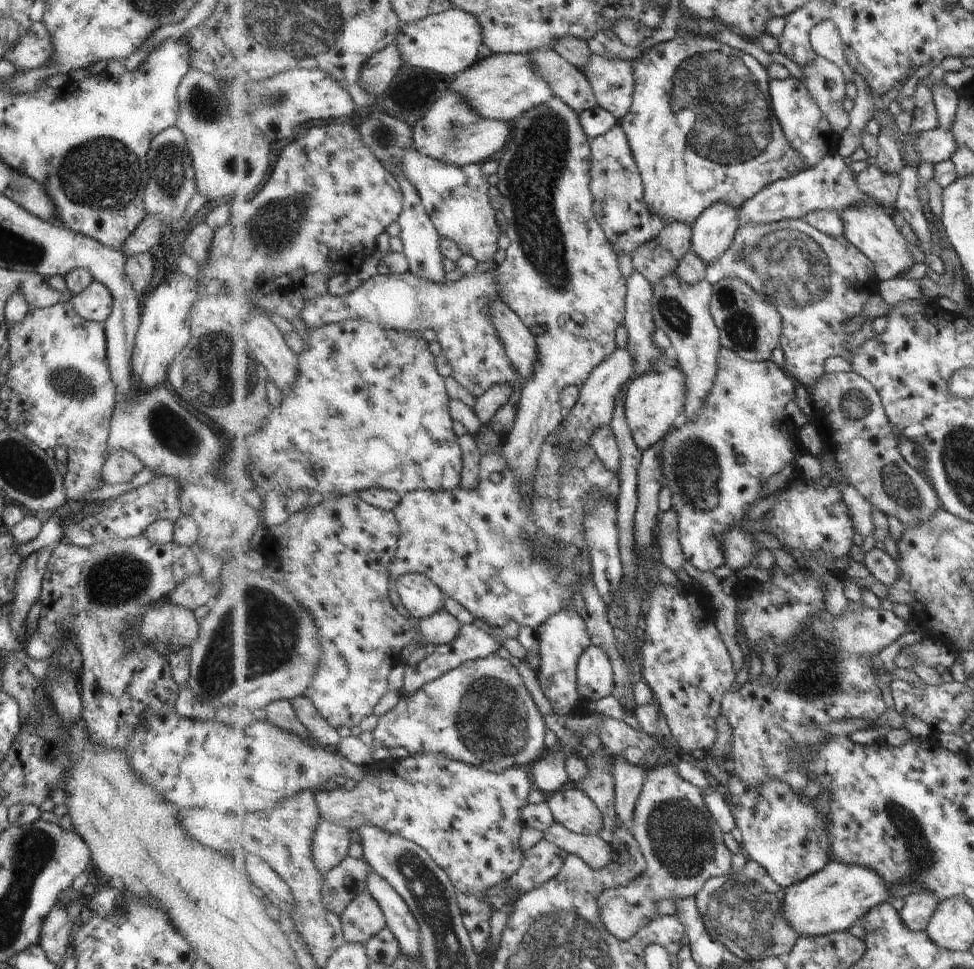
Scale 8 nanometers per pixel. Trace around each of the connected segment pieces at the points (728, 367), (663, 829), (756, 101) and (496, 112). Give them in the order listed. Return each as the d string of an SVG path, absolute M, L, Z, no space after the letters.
M722 347L719 360L718 360L718 373L716 378L716 384L713 387L712 393L708 396L708 400L704 404L704 408L701 409L700 416L694 421L683 418L680 424L675 427L664 438L665 448L662 452L662 463L664 468L664 475L666 476L666 484L671 489L672 493L672 508L678 512L679 517L679 530L681 546L683 547L686 560L693 565L697 570L701 572L712 572L717 570L719 566L726 564L725 550L723 548L723 533L733 527L738 527L743 520L747 520L747 506L749 504L755 504L759 502L759 488L763 486L764 482L767 482L771 476L779 474L789 462L791 464L796 463L795 458L799 452L805 452L806 450L802 440L800 439L800 428L795 426L793 420L787 414L787 404L791 400L795 400L795 388L797 387L797 380L793 378L791 374L788 374L783 367L777 366L772 361L750 361L743 358L740 354L737 354L734 350Z
M659 765L648 770L648 781L645 783L641 796L637 801L633 836L637 839L640 849L648 862L647 870L636 881L624 881L616 889L606 890L598 899L601 916L608 929L617 938L628 941L636 935L642 926L648 925L653 917L661 915L656 902L661 899L677 897L695 897L704 888L709 879L728 875L733 870L733 855L723 842L724 830L711 814L703 791L691 782L679 776L676 766Z
M678 33L673 40L654 45L644 57L636 58L633 62L634 75L636 76L636 93L634 94L632 109L627 116L618 119L618 121L625 134L628 135L633 156L644 180L648 207L653 214L664 219L666 225L682 222L692 228L705 210L711 209L718 202L724 202L736 209L740 209L748 200L756 197L766 186L806 170L804 156L789 142L776 112L773 110L769 69L763 66L753 55L721 43L715 38L701 36L693 38Z
M527 53L492 54L481 58L465 72L457 73L449 88L460 94L479 116L508 124L555 96L551 85L534 71L532 57Z

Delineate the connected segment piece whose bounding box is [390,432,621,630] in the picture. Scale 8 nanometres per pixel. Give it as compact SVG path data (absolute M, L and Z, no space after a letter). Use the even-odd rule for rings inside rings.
M556 432L551 433L548 436L548 440L544 442L544 448L540 452L540 464L538 465L536 476L536 494L533 498L534 502L529 503L520 492L520 481L516 478L516 475L510 470L506 460L502 457L501 449L500 445L494 453L482 455L480 462L482 473L479 486L476 489L467 490L457 488L451 491L442 490L439 492L413 491L402 495L400 505L394 510L397 520L400 523L402 533L400 536L400 548L396 550L396 558L390 565L391 588L394 590L396 586L395 580L402 577L405 573L423 573L425 576L433 579L433 582L436 582L436 585L440 586L441 590L447 596L461 604L474 616L474 618L483 619L493 627L504 627L509 623L517 623L521 626L530 626L532 629L537 630L540 625L547 621L552 615L560 613L564 608L572 608L574 586L579 581L584 583L587 577L593 575L586 534L584 533L584 500L593 491L603 491L617 503L619 493L621 492L620 478L616 474L613 474L613 472L603 464L603 461L598 457L596 450L591 445L588 445L582 451L572 453L565 457L562 454L564 447L560 446L560 441L556 436ZM494 471L500 475L501 480L498 483L491 480L491 474L493 474Z

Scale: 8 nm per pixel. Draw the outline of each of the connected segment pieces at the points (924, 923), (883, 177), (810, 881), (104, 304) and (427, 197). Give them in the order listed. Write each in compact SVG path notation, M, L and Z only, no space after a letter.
M928 889L907 897L900 910L905 926L908 926L912 931L926 931L929 921L932 920L940 903L938 896Z
M877 166L868 167L857 175L860 189L887 206L888 211L894 211L894 204L901 188L902 180L899 174L887 175Z
M833 860L820 873L785 888L785 894L784 917L799 937L845 932L858 924L869 909L891 900L890 890L876 871Z
M95 280L69 300L74 311L88 321L104 321L111 312L112 296L104 284Z
M414 146L404 157L401 168L417 187L427 214L432 218L440 236L456 242L464 255L471 255L479 262L495 263L501 228L497 227L495 207L491 204L489 196L488 176L483 174L481 164L458 167L425 156Z

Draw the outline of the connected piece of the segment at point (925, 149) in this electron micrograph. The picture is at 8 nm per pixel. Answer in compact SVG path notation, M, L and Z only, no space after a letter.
M941 126L925 131L916 139L916 149L922 164L933 163L936 165L941 161L952 160L958 147L952 131Z

